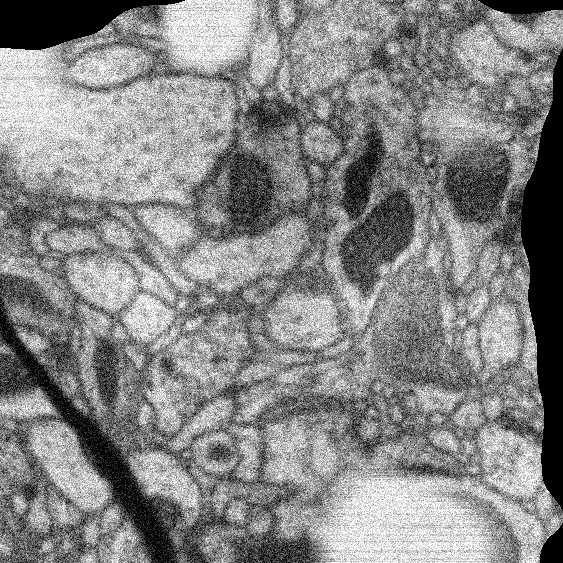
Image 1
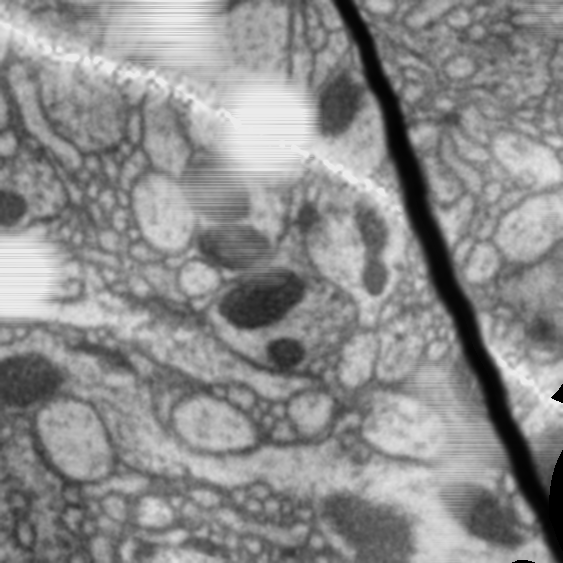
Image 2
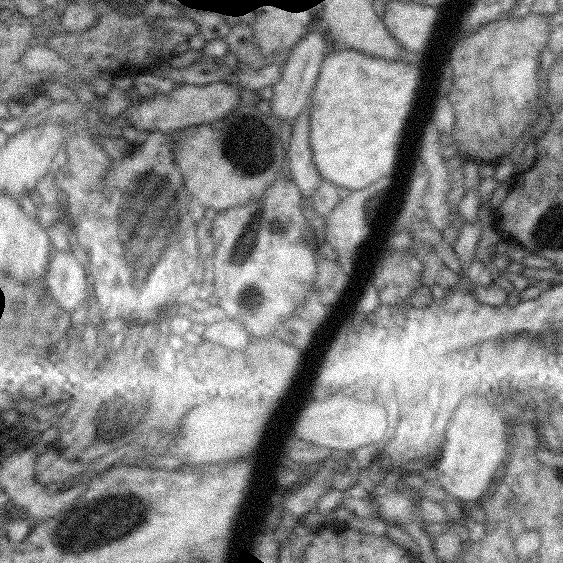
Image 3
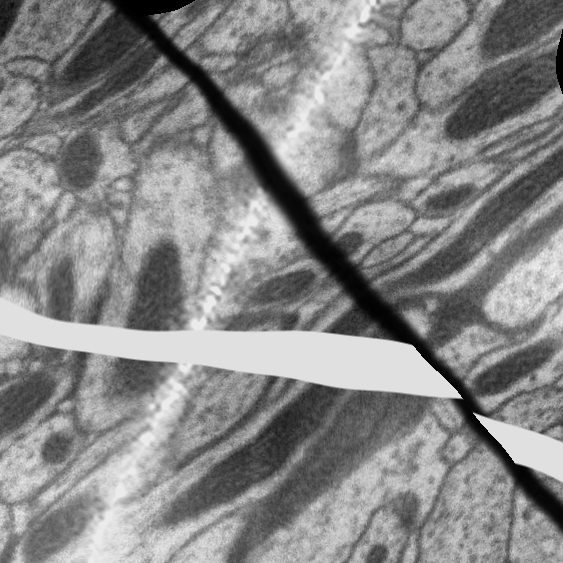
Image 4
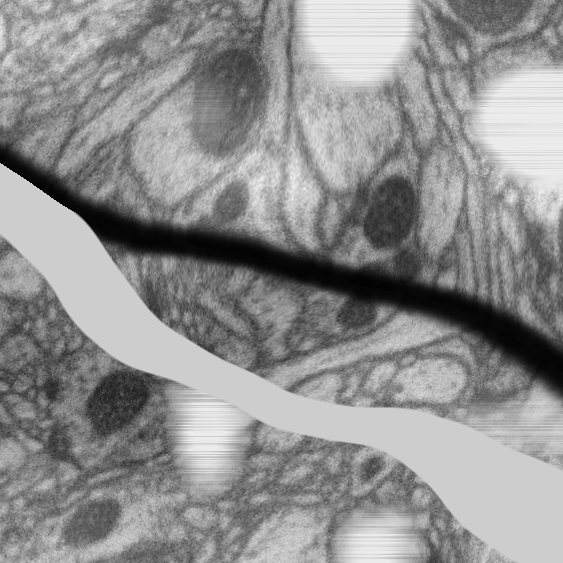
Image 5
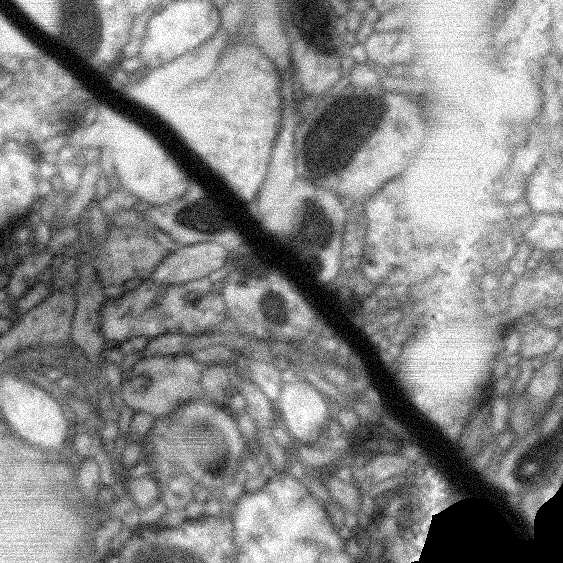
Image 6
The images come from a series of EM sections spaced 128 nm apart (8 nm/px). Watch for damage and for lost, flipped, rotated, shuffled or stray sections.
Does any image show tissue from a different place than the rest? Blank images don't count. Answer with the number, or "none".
4

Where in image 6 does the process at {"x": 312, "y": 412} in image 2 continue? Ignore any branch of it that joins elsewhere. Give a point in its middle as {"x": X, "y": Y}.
{"x": 303, "y": 408}

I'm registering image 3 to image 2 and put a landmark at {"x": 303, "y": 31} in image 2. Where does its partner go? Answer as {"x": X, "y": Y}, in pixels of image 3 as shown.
{"x": 303, "y": 88}

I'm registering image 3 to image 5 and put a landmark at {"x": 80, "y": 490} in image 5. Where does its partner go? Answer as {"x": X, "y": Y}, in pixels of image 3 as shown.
{"x": 86, "y": 490}

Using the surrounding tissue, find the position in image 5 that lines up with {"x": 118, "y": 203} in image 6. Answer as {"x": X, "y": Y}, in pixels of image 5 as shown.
{"x": 465, "y": 230}

